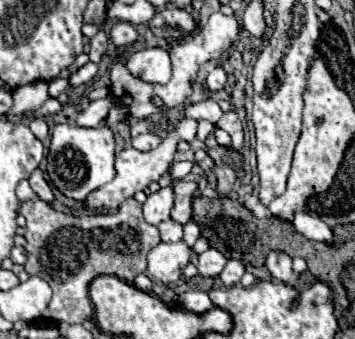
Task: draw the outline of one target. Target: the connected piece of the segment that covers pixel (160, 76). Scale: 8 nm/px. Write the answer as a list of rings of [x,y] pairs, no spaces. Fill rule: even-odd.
[[[143,48],[137,50],[129,62],[127,68],[133,76],[139,76],[145,82],[157,82],[167,84],[171,78],[171,62],[169,52],[163,48]]]

